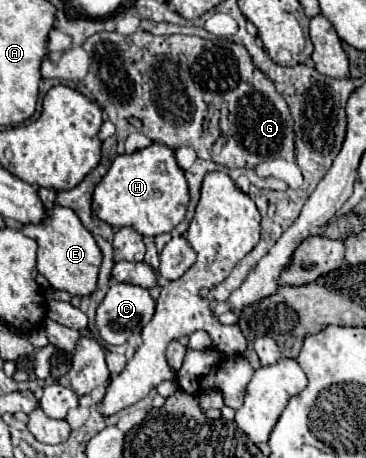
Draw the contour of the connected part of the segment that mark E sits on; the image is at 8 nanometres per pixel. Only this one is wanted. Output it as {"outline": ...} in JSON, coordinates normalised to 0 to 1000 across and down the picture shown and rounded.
{"outline":[[[139,452],[128,456],[128,474],[107,491],[57,491],[52,496],[68,513],[101,526],[101,587],[123,609],[139,618],[139,627],[183,635],[205,648],[243,648],[265,631],[265,600],[276,583],[276,544],[265,539],[265,526],[254,513],[227,496],[221,478],[183,456],[183,452]]]}

